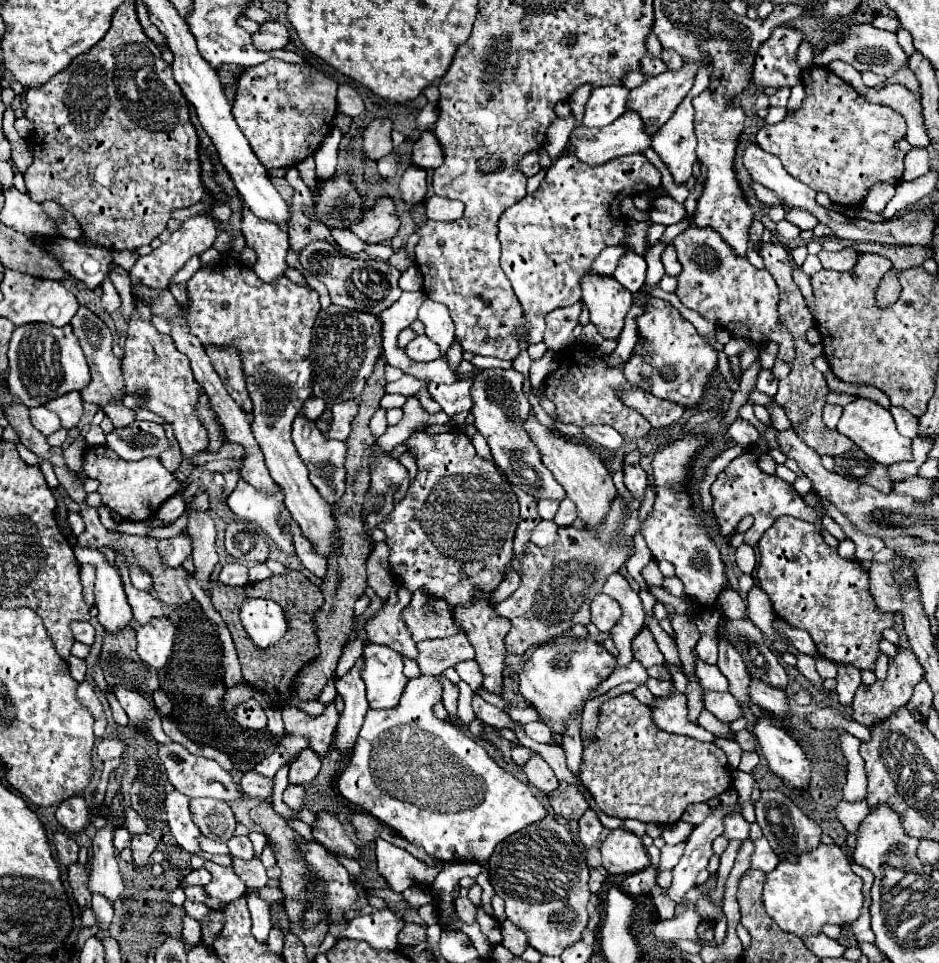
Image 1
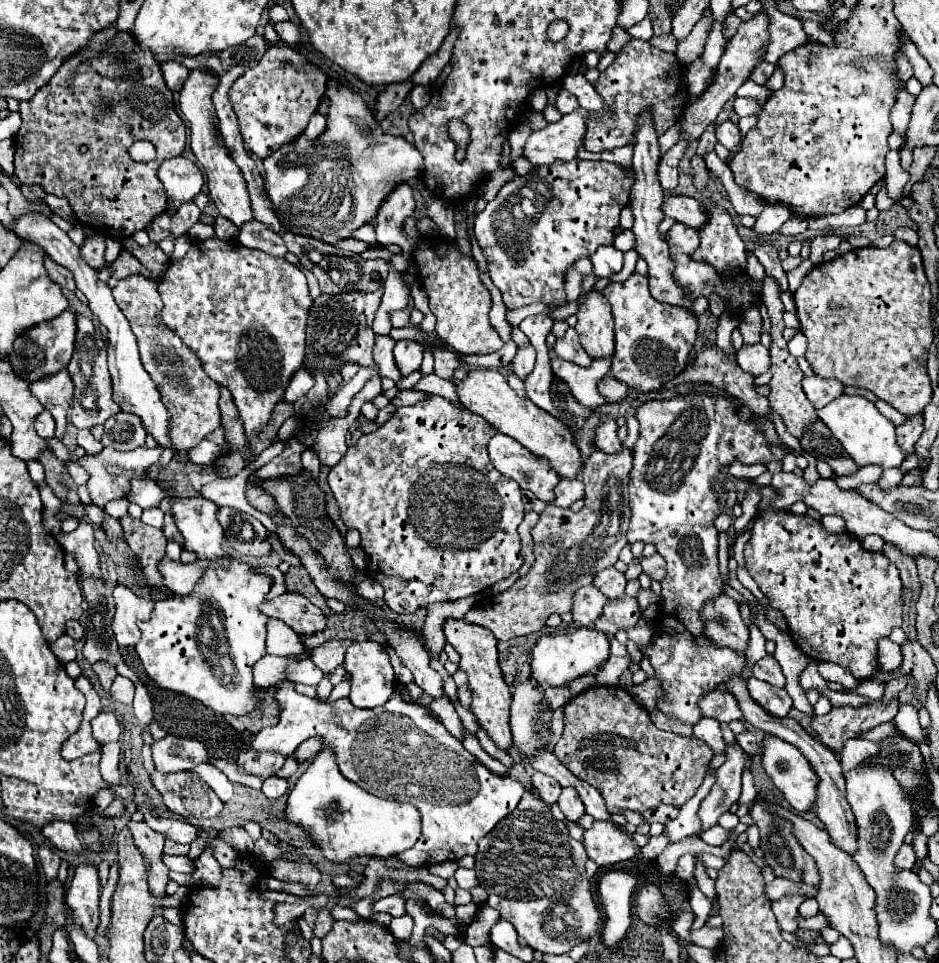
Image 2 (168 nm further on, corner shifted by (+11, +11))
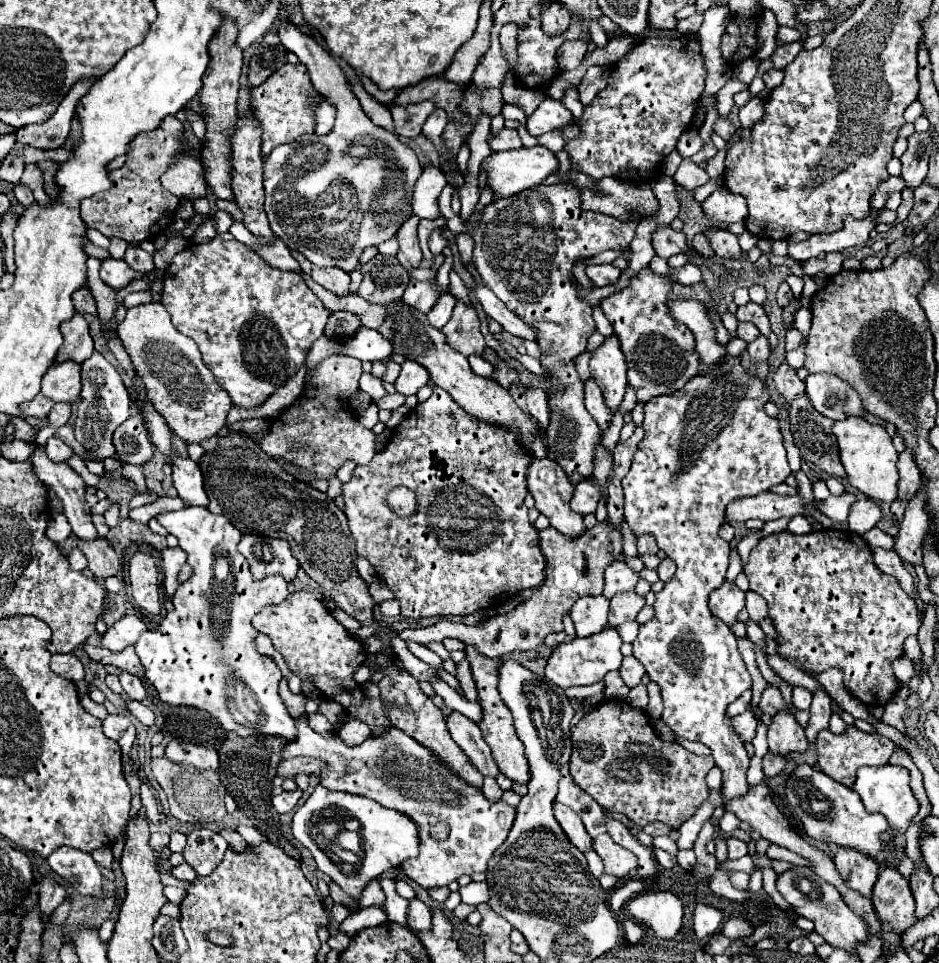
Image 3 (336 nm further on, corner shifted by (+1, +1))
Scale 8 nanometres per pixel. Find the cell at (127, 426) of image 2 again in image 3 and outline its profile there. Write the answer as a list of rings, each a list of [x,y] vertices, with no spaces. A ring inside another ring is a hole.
[[[132,414],[122,426],[114,432],[114,446],[118,460],[126,464],[144,464],[152,456],[152,444],[148,432],[138,414]]]

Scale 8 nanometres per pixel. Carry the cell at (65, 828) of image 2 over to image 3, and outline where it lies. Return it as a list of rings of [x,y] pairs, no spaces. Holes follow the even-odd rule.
[[[58,848],[48,856],[48,866],[64,882],[76,888],[78,894],[104,900],[102,874],[90,854],[78,852],[74,848]]]

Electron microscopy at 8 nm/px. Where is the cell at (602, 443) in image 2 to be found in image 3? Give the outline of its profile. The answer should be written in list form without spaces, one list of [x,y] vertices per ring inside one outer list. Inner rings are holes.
[[[592,378],[584,380],[584,404],[586,404],[586,410],[592,414],[592,418],[598,422],[598,426],[602,428],[602,432],[606,432],[612,416],[602,400],[602,392],[600,392],[598,384]]]

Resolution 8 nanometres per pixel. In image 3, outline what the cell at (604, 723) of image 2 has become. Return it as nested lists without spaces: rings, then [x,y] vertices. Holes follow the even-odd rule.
[[[606,700],[572,728],[572,758],[570,758],[570,774],[574,782],[590,794],[600,806],[620,812],[634,820],[640,828],[650,822],[662,822],[670,828],[678,828],[684,824],[698,806],[708,798],[706,774],[714,768],[712,756],[696,756],[684,750],[678,742],[660,740],[646,716],[646,712],[632,708],[624,700]]]

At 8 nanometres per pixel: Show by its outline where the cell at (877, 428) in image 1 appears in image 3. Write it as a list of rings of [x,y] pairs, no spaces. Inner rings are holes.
[[[848,416],[846,420],[834,422],[832,432],[838,442],[838,456],[846,470],[848,482],[868,498],[874,498],[880,502],[892,502],[896,498],[898,454],[894,450],[894,444],[888,432],[882,426],[870,424],[864,418],[856,418],[856,416]]]

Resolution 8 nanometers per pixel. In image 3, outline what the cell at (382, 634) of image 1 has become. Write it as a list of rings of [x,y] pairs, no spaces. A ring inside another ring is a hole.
[[[452,712],[446,720],[450,720],[448,728],[454,738],[454,742],[462,748],[462,752],[468,756],[468,762],[482,774],[482,776],[498,776],[498,766],[494,764],[494,758],[490,754],[488,744],[482,740],[482,732],[478,724],[470,722],[460,712]]]

